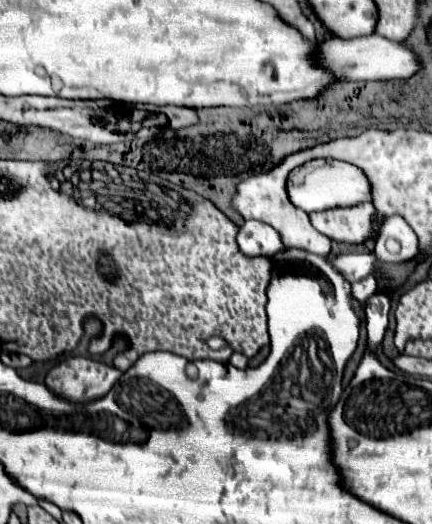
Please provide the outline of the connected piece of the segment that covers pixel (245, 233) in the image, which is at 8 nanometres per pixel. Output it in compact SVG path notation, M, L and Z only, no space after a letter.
M246 221L240 227L236 241L242 253L252 257L254 255L274 257L274 253L282 253L282 249L286 249L280 233L262 221Z

